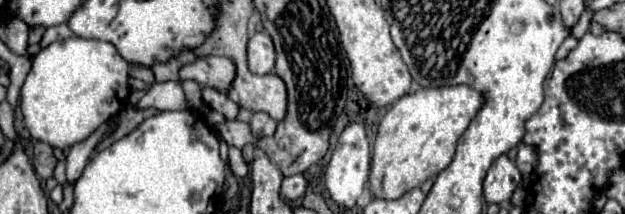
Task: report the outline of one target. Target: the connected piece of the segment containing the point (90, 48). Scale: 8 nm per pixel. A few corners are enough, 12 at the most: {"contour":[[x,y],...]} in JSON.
{"contour":[[106,41],[40,49],[20,91],[30,135],[84,141],[126,103]]}

